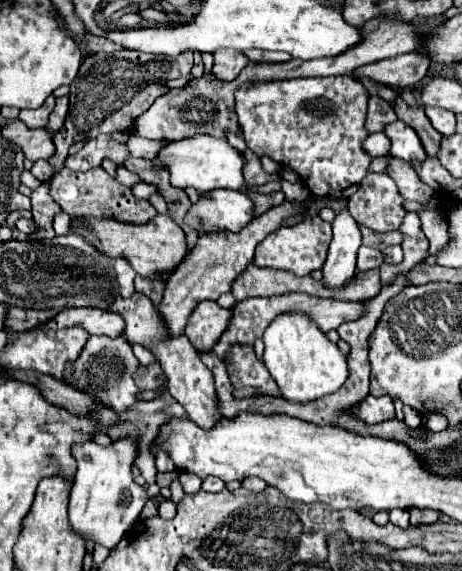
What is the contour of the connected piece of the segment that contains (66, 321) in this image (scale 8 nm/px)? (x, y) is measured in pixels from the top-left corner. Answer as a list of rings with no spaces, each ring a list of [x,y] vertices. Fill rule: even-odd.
[[[66,308],[52,322],[46,322],[42,328],[68,328],[80,324],[90,334],[106,334],[110,338],[124,336],[124,318],[112,310],[100,308]]]

